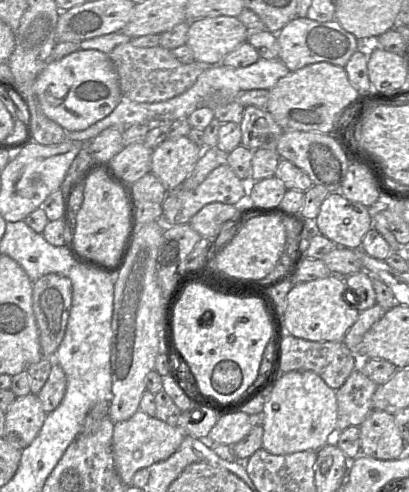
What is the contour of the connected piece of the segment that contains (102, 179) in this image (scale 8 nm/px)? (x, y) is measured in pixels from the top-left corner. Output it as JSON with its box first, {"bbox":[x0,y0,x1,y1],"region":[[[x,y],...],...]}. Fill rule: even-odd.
{"bbox":[74,171,128,268],"region":[[[96,171],[80,190],[82,202],[75,219],[74,244],[81,259],[98,262],[110,268],[118,266],[128,236],[127,203],[123,190],[102,171]]]}

